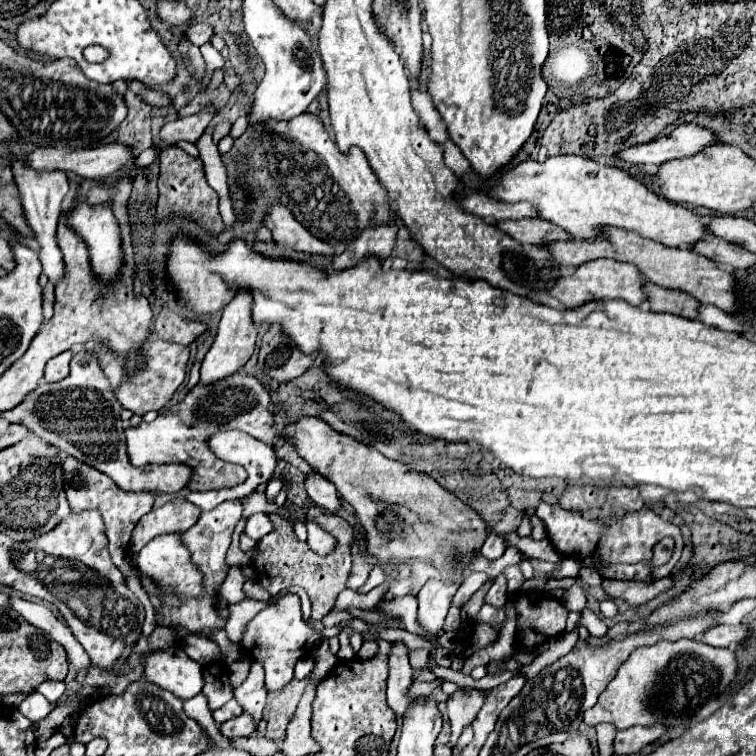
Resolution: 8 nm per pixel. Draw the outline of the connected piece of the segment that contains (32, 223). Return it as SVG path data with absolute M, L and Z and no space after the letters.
M13 158L11 162L13 162L15 184L19 188L23 210L25 210L25 220L33 232L33 238L39 242L39 260L43 266L43 274L49 278L51 284L57 284L63 278L63 254L57 246L57 226L63 214L61 202L69 190L69 180L61 170L51 170L51 172L29 170L27 166L21 166L21 158Z

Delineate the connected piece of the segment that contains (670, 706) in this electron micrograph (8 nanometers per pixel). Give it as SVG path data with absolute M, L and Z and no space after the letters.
M689 638L641 646L619 666L597 704L585 710L583 722L587 726L611 724L617 730L633 726L649 728L655 724L663 724L665 728L689 728L723 704L719 694L725 692L735 674L737 656L729 648L713 648Z

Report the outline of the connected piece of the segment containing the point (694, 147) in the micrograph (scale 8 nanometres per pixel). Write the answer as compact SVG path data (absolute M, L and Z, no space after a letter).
M695 124L677 126L669 136L661 136L647 144L635 144L615 154L617 160L629 164L663 164L673 158L685 158L701 152L705 146L715 144L715 136L711 130L699 128Z

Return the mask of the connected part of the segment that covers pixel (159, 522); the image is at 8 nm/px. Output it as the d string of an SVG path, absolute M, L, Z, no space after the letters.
M175 498L159 508L153 508L137 522L131 538L131 550L139 552L157 534L189 530L197 522L199 514L201 510L183 498Z

